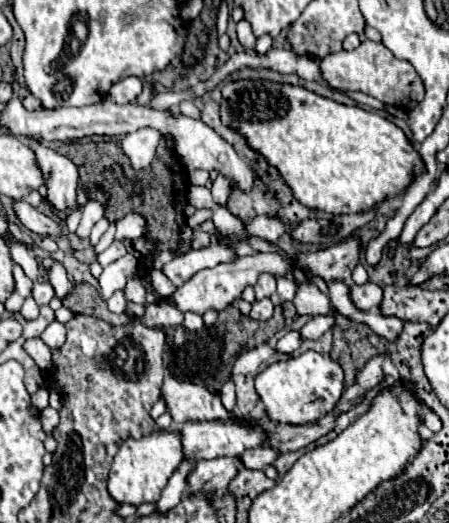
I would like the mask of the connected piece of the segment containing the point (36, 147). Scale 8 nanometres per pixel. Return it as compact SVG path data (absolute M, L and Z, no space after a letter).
M29 138L29 146L33 148L37 162L47 176L47 192L49 192L47 200L49 200L49 204L61 212L73 208L75 186L77 186L77 178L79 178L77 166L69 158L53 152L51 148L41 146L37 140Z

